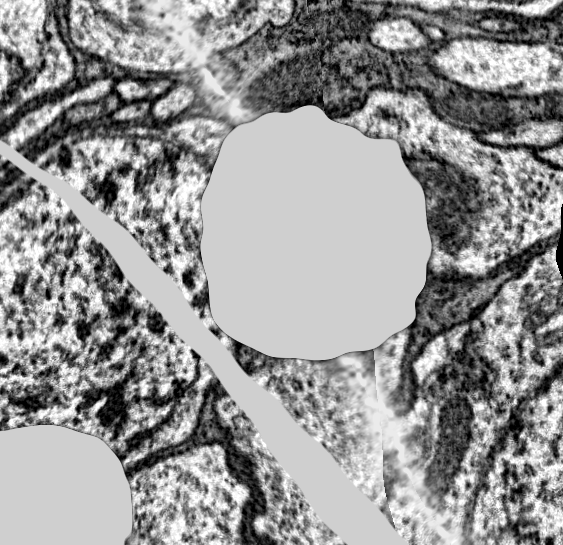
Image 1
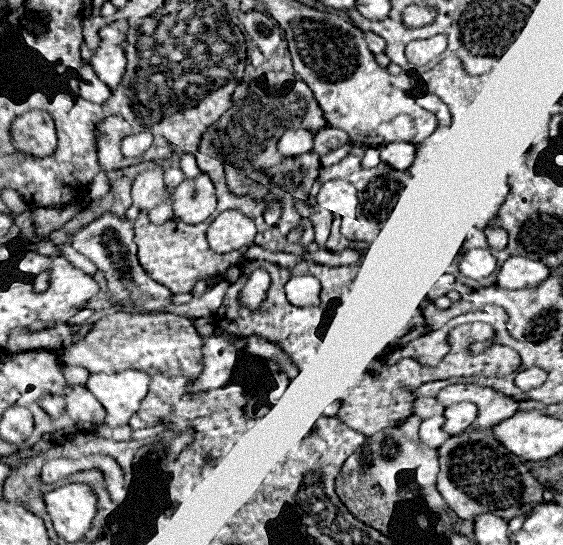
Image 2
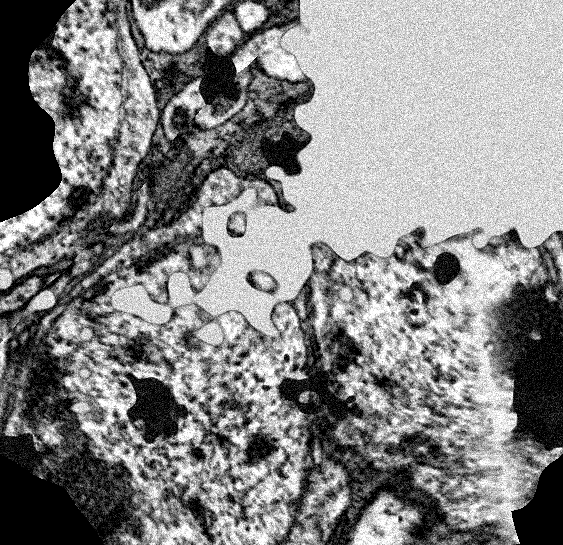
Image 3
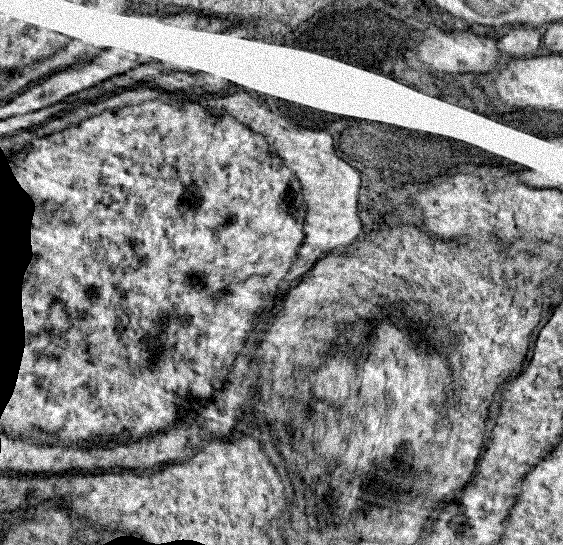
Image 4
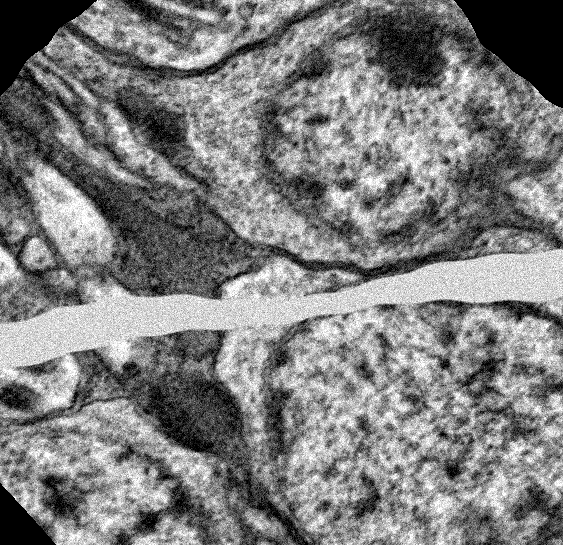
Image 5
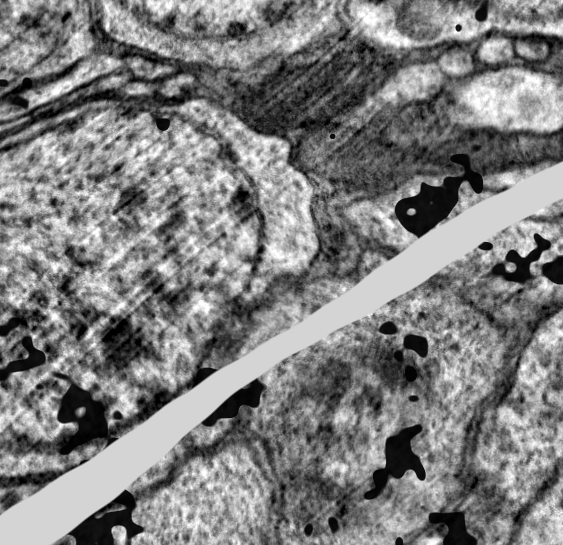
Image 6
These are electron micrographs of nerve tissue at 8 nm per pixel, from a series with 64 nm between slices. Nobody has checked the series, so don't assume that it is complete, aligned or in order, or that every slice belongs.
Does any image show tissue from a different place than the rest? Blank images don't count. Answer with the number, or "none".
2

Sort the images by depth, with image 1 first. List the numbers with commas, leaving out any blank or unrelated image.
1, 6, 4, 5, 3

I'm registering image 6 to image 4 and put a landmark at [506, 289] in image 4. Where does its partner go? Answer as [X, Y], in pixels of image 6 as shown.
[485, 310]

